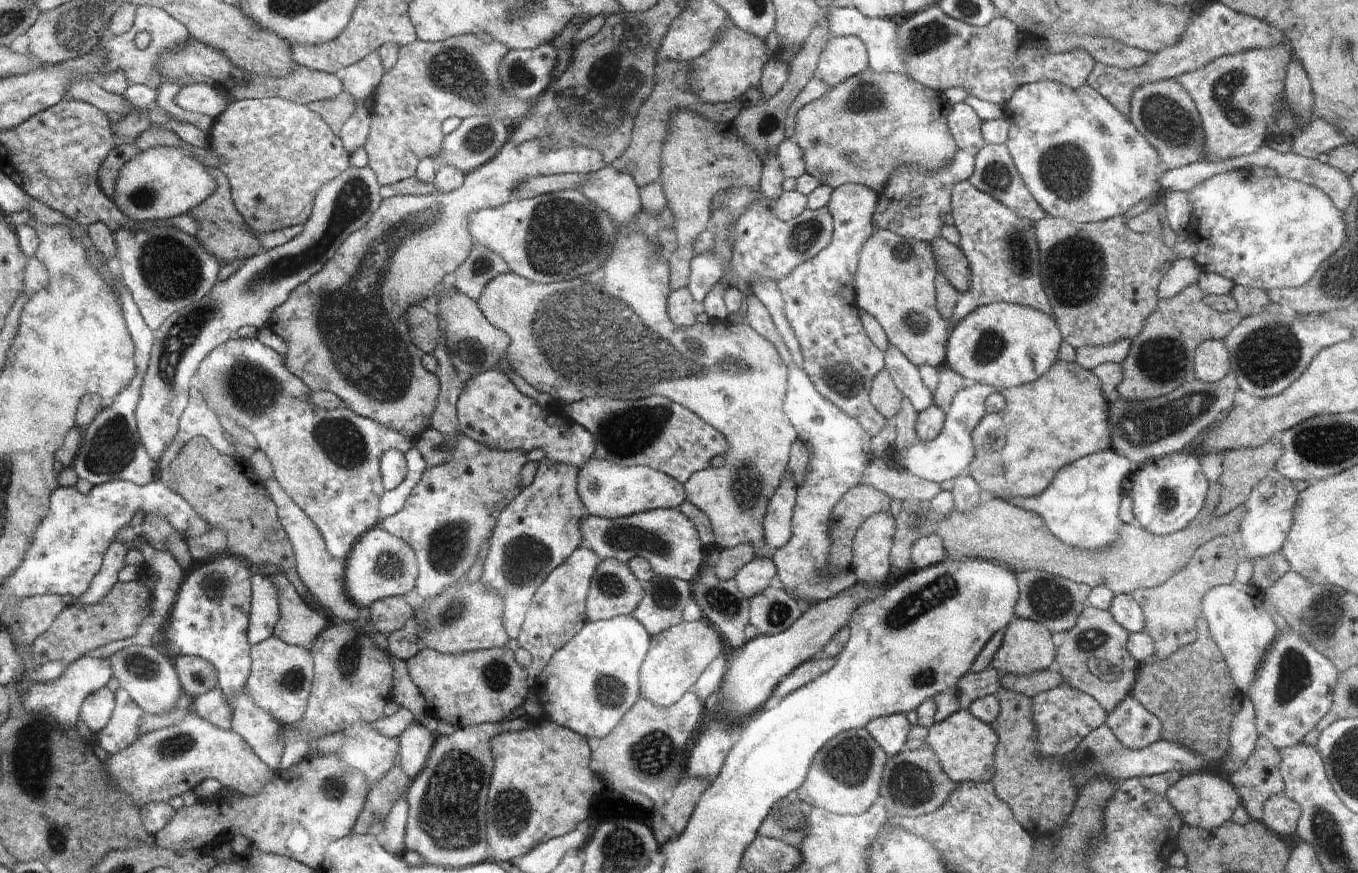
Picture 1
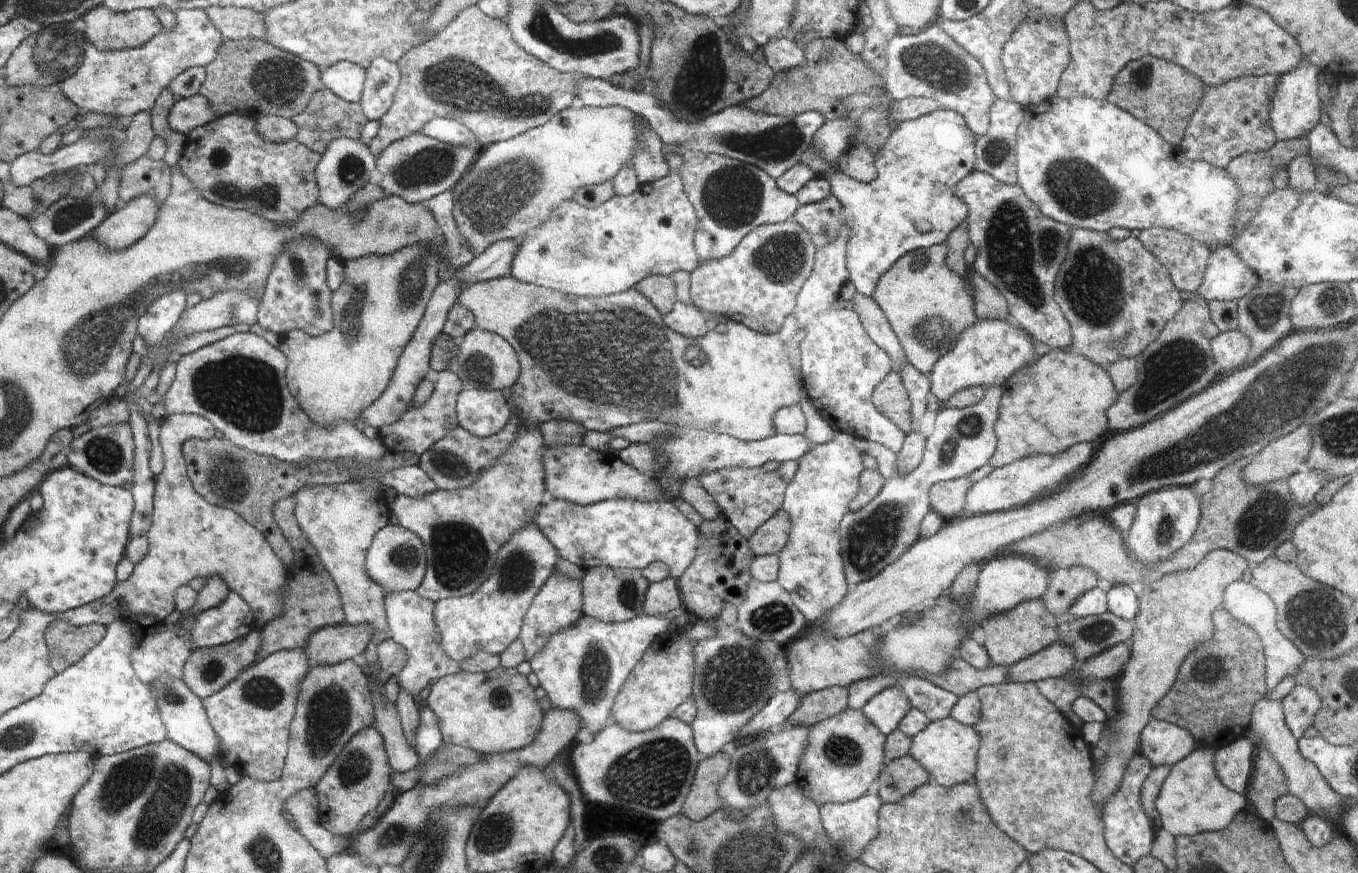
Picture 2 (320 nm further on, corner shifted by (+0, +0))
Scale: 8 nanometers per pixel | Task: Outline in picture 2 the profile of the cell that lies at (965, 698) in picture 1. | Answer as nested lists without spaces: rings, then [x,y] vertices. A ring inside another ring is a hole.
[[[1058,641],[1048,646],[1046,650],[1008,667],[1008,680],[1010,683],[1026,683],[1062,677],[1075,669],[1078,664],[1070,646]]]

